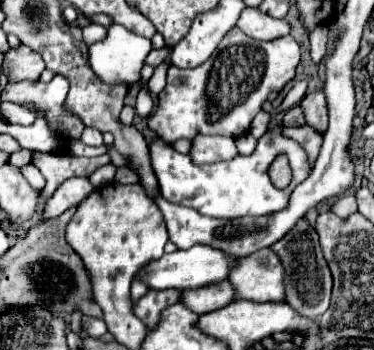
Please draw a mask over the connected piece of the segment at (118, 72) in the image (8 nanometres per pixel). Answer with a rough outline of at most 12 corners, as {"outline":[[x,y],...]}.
{"outline":[[112,24],[88,46],[94,74],[136,86],[152,42]]}

